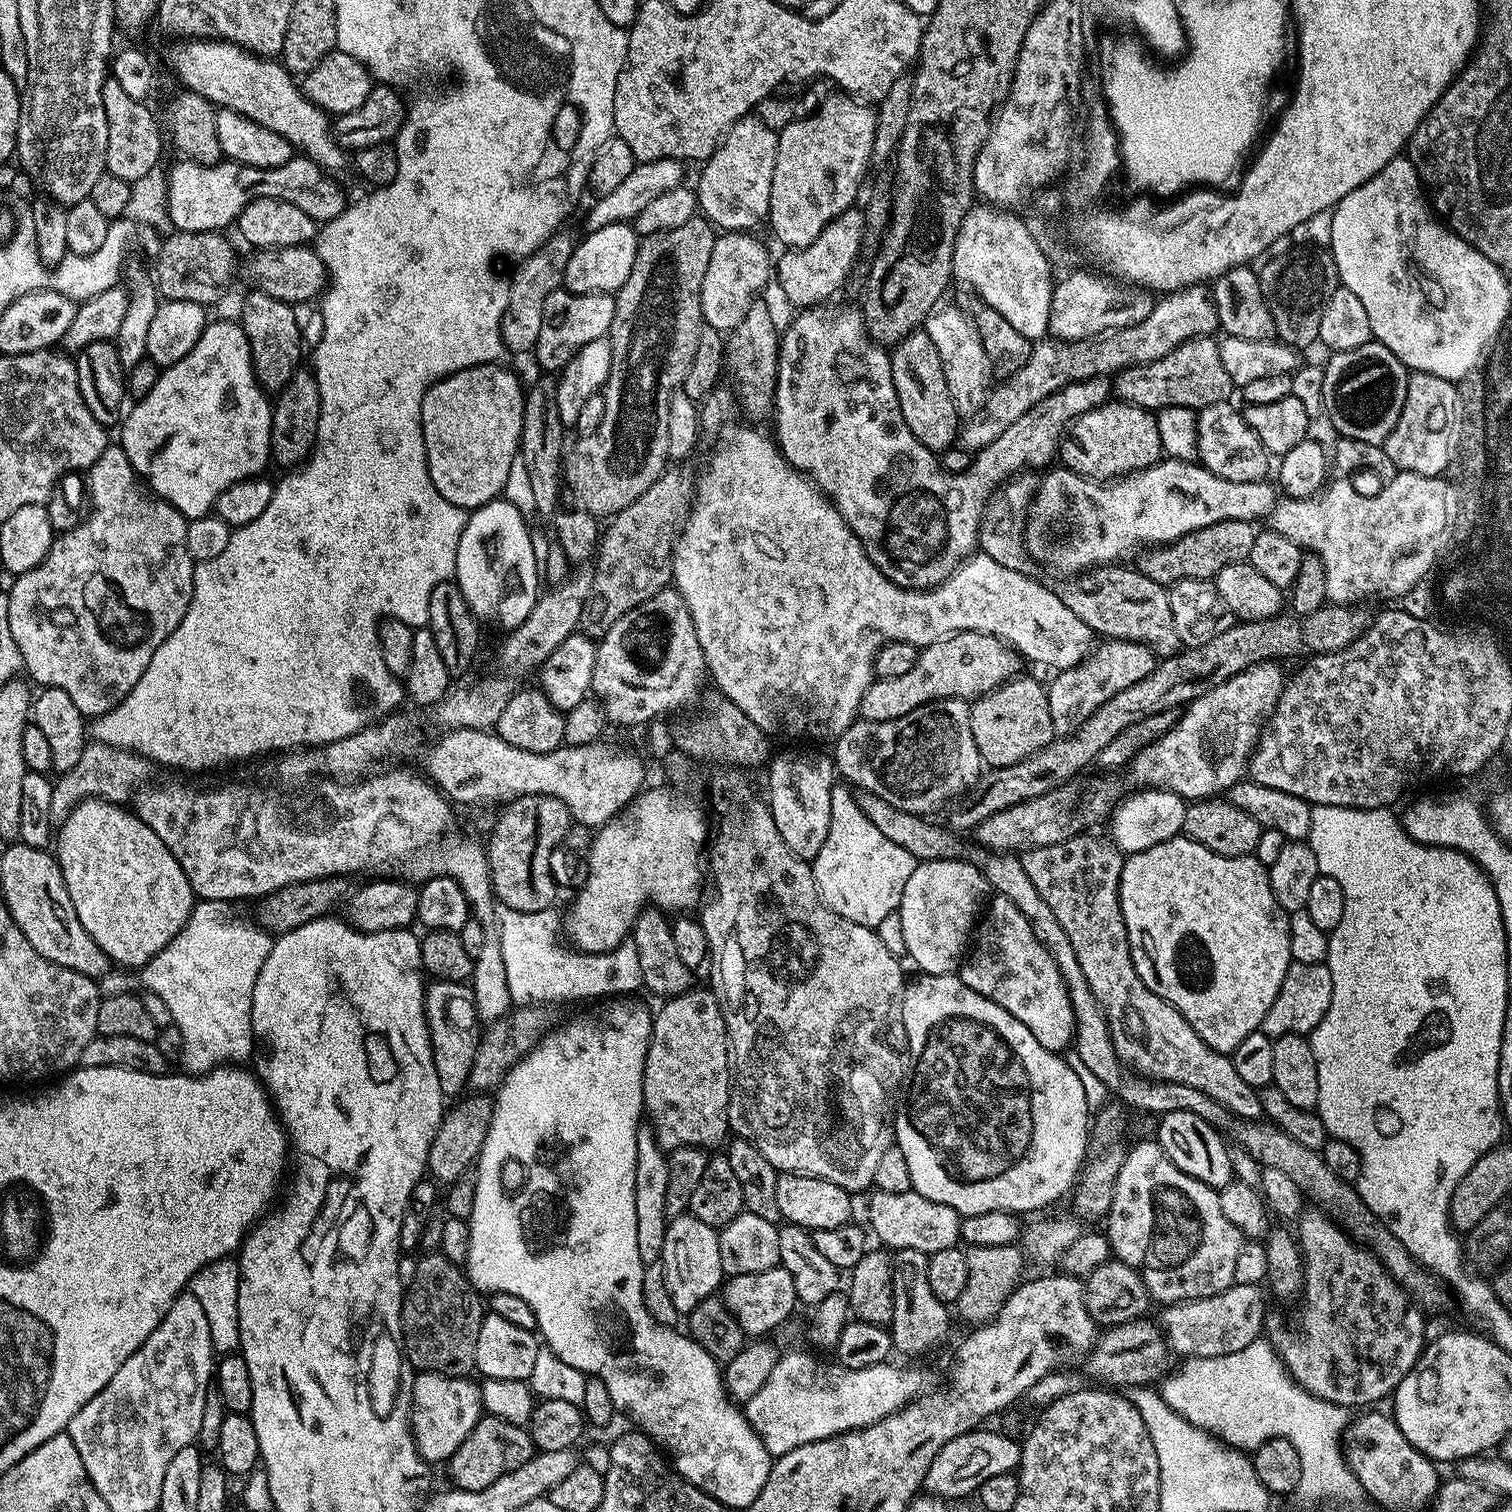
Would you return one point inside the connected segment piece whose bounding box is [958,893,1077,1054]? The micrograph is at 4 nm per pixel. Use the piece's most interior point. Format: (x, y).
(1008, 964)

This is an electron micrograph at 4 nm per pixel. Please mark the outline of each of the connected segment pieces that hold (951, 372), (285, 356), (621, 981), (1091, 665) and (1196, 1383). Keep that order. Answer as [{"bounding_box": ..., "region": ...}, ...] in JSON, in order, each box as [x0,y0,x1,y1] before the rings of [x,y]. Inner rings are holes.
[{"bounding_box":[926,308,994,418],"region":[[[944,308],[933,311],[926,321],[926,331],[930,342],[940,355],[940,361],[946,374],[946,382],[956,403],[956,409],[961,417],[972,418],[985,407],[988,393],[994,384],[980,335],[976,329],[973,317],[968,316],[960,308]],[[941,311],[941,312],[940,312]],[[977,411],[977,413],[975,413]]]},{"bounding_box":[238,290,301,393],"region":[[[252,290],[240,308],[238,323],[244,329],[250,346],[252,373],[256,375],[256,382],[265,393],[280,393],[301,367],[300,324],[296,321],[296,312],[293,305],[259,290]]]},{"bounding_box":[499,907,643,1006],"region":[[[503,907],[499,911],[503,962],[513,1003],[528,1006],[524,1004],[622,996],[643,987],[642,966],[639,965],[638,948],[634,941],[626,938],[608,953],[568,952],[556,944],[553,914],[551,909],[524,912]]]},{"bounding_box":[1047,639,1158,737],"region":[[[1115,639],[1106,644],[1108,645],[1098,654],[1096,652],[1083,663],[1057,671],[1053,675],[1056,677],[1053,678],[1052,685],[1050,683],[1047,685],[1050,714],[1057,737],[1071,737],[1079,732],[1089,723],[1092,713],[1100,705],[1146,678],[1158,665],[1156,653],[1145,644]]]},{"bounding_box":[1163,1338,1312,1450],"region":[[[1264,1338],[1250,1342],[1246,1350],[1234,1350],[1234,1354],[1190,1358],[1184,1363],[1186,1363],[1184,1369],[1177,1377],[1170,1376],[1163,1381],[1164,1401],[1191,1424],[1206,1430],[1212,1436],[1217,1436],[1231,1448],[1255,1450],[1261,1448],[1267,1440],[1279,1436],[1288,1439],[1292,1436],[1292,1412],[1300,1412],[1300,1408],[1308,1408],[1309,1402],[1312,1401],[1300,1400],[1299,1384],[1286,1369],[1279,1352],[1276,1350],[1268,1352],[1268,1344]]]}]

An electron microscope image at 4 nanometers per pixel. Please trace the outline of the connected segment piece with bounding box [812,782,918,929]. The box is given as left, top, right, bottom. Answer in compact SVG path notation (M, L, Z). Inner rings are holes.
M840 782L833 785L830 828L820 852L812 861L816 888L828 908L834 910L840 917L846 918L847 921L856 922L871 929L877 928L888 914L899 909L902 892L917 863L918 861L908 850L887 838L886 834L862 813L851 787L842 786Z

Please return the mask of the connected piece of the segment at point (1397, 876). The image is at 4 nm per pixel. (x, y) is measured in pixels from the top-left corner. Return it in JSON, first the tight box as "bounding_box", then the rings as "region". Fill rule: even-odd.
{"bounding_box":[1306,804,1510,1256],"region":[[[1325,804],[1315,805],[1312,808],[1310,830],[1306,840],[1307,843],[1311,844],[1314,854],[1318,858],[1320,875],[1334,878],[1342,886],[1344,897],[1346,898],[1346,910],[1342,914],[1342,922],[1328,937],[1328,958],[1326,963],[1332,979],[1330,1006],[1326,1010],[1322,1022],[1318,1022],[1318,1026],[1313,1028],[1310,1033],[1310,1043],[1314,1050],[1314,1062],[1318,1066],[1318,1102],[1316,1103],[1315,1111],[1320,1117],[1320,1121],[1324,1123],[1324,1128],[1328,1131],[1329,1137],[1346,1142],[1359,1157],[1358,1175],[1355,1177],[1354,1187],[1361,1196],[1362,1202],[1377,1215],[1378,1219],[1382,1220],[1390,1230],[1390,1234],[1394,1234],[1394,1238],[1398,1238],[1398,1242],[1402,1242],[1402,1246],[1406,1246],[1410,1250],[1412,1256],[1415,1252],[1422,1254],[1422,1224],[1449,1222],[1448,1203],[1452,1201],[1452,1195],[1458,1186],[1458,1182],[1472,1169],[1474,1162],[1478,1162],[1478,1158],[1482,1158],[1491,1148],[1497,1147],[1501,1143],[1500,1135],[1503,1134],[1504,1127],[1506,1127],[1500,1103],[1498,1074],[1500,1073],[1500,1043],[1504,1037],[1504,1019],[1506,1018],[1506,1010],[1510,1006],[1510,1000],[1508,1000],[1508,944],[1510,944],[1510,938],[1504,933],[1504,918],[1500,914],[1500,903],[1496,897],[1496,888],[1492,885],[1488,873],[1472,859],[1469,853],[1460,852],[1457,848],[1441,847],[1438,844],[1420,844],[1412,833],[1404,828],[1398,816],[1395,816],[1392,810],[1388,808],[1343,808],[1342,806],[1326,806]]]}

